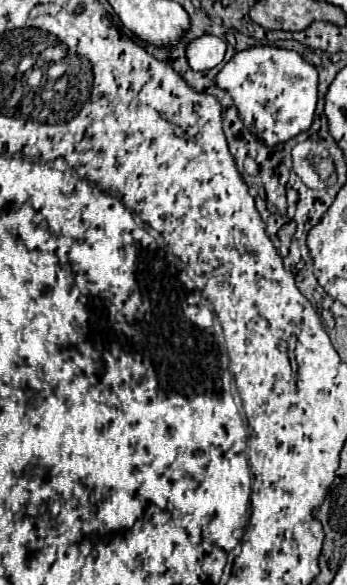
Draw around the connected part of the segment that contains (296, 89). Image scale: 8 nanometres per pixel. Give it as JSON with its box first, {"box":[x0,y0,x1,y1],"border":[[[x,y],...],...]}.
{"box":[215,46,317,146],"border":[[[253,46],[237,52],[215,76],[215,84],[233,98],[243,124],[253,128],[263,144],[277,146],[311,126],[317,96],[315,74],[317,68],[307,64],[295,50]]]}

